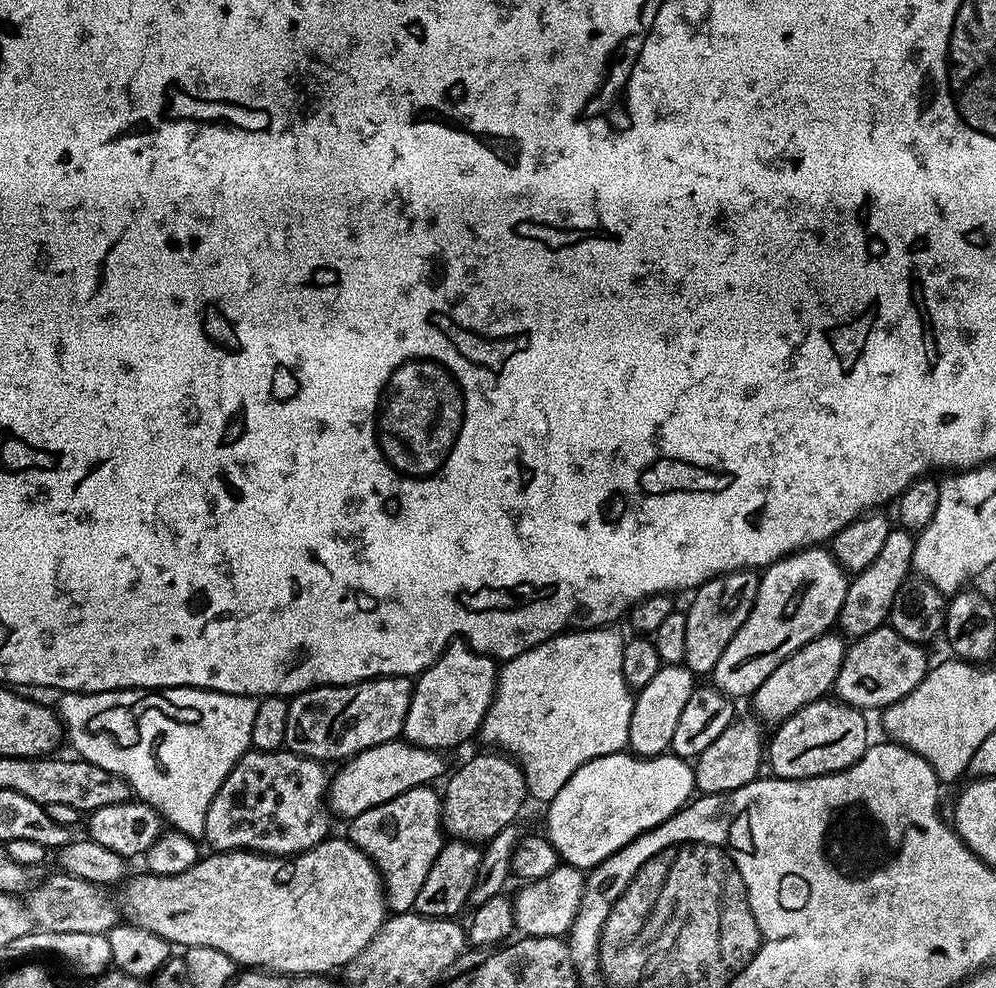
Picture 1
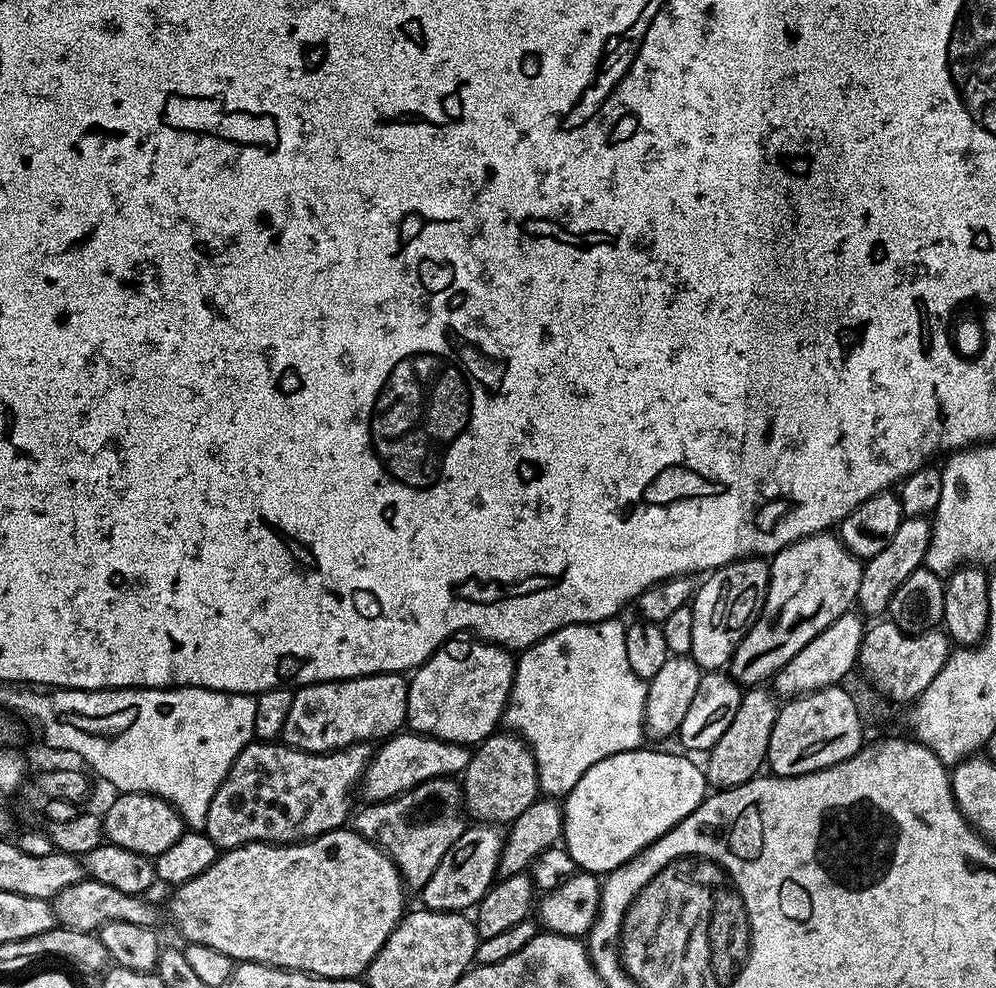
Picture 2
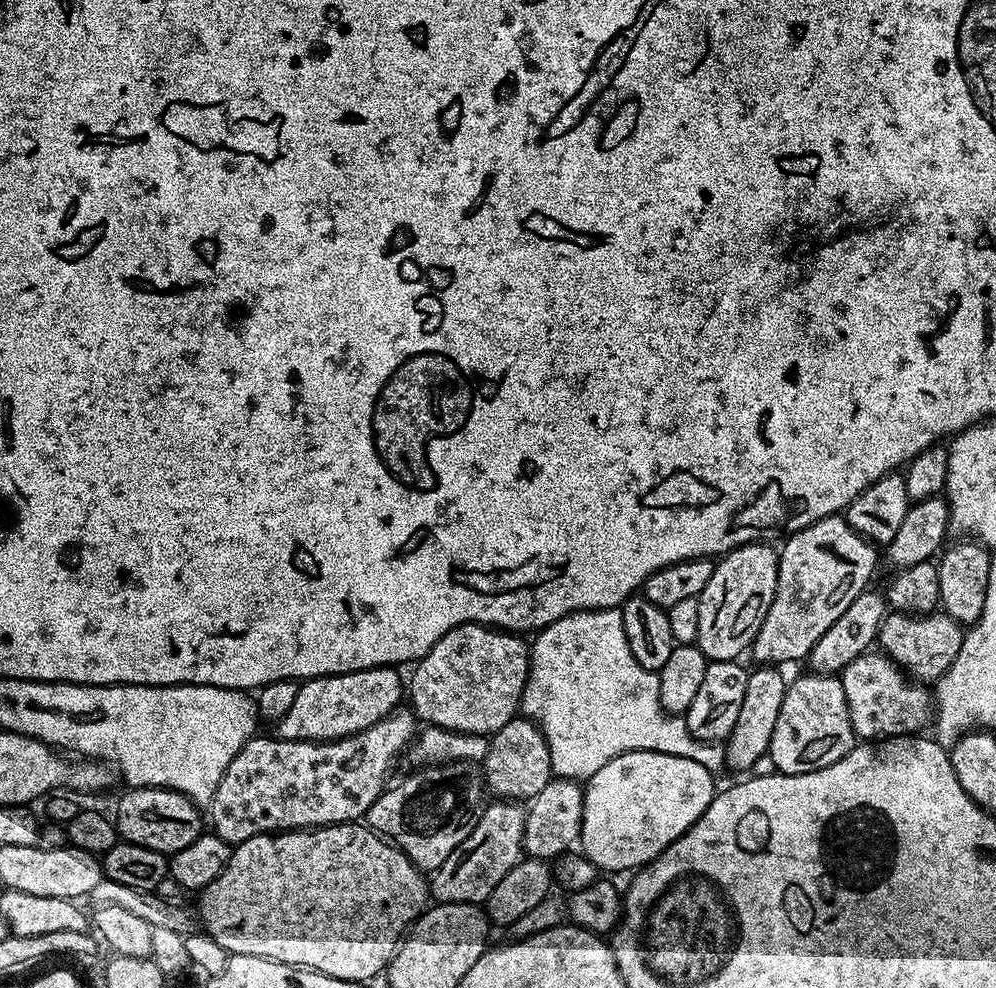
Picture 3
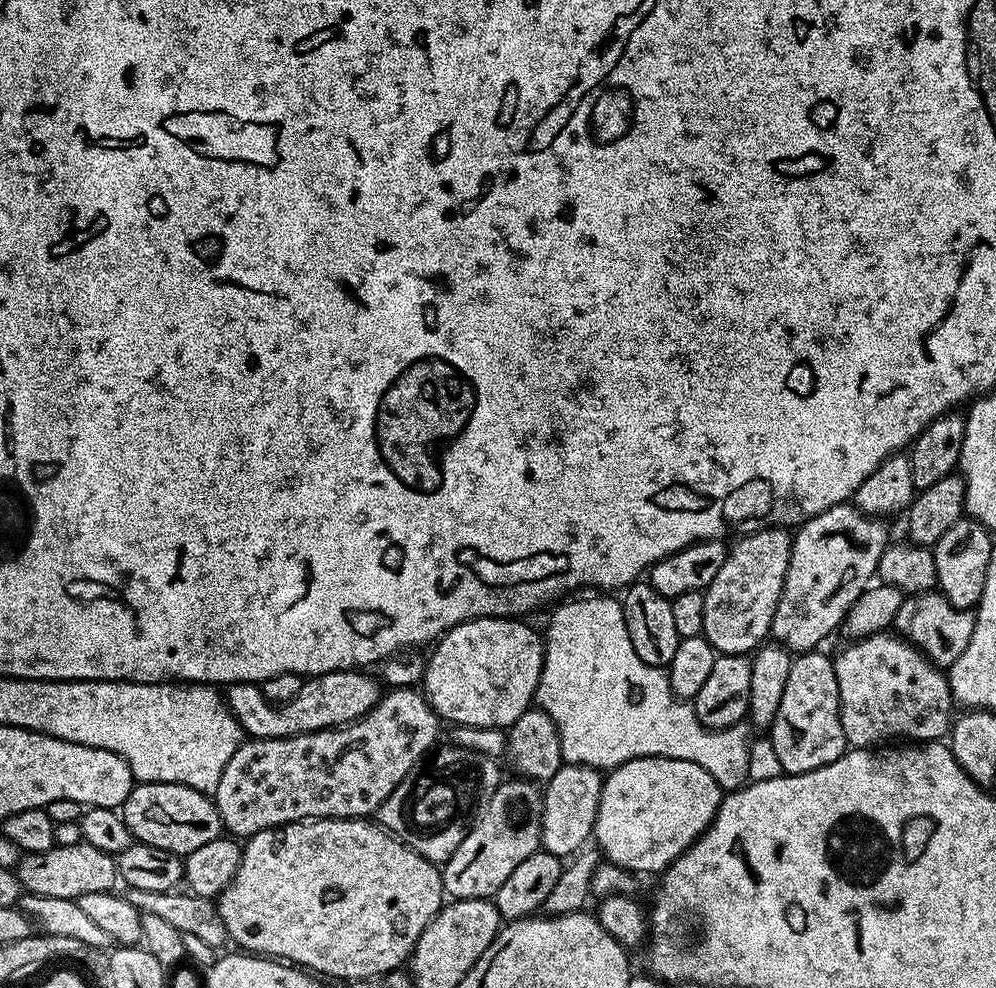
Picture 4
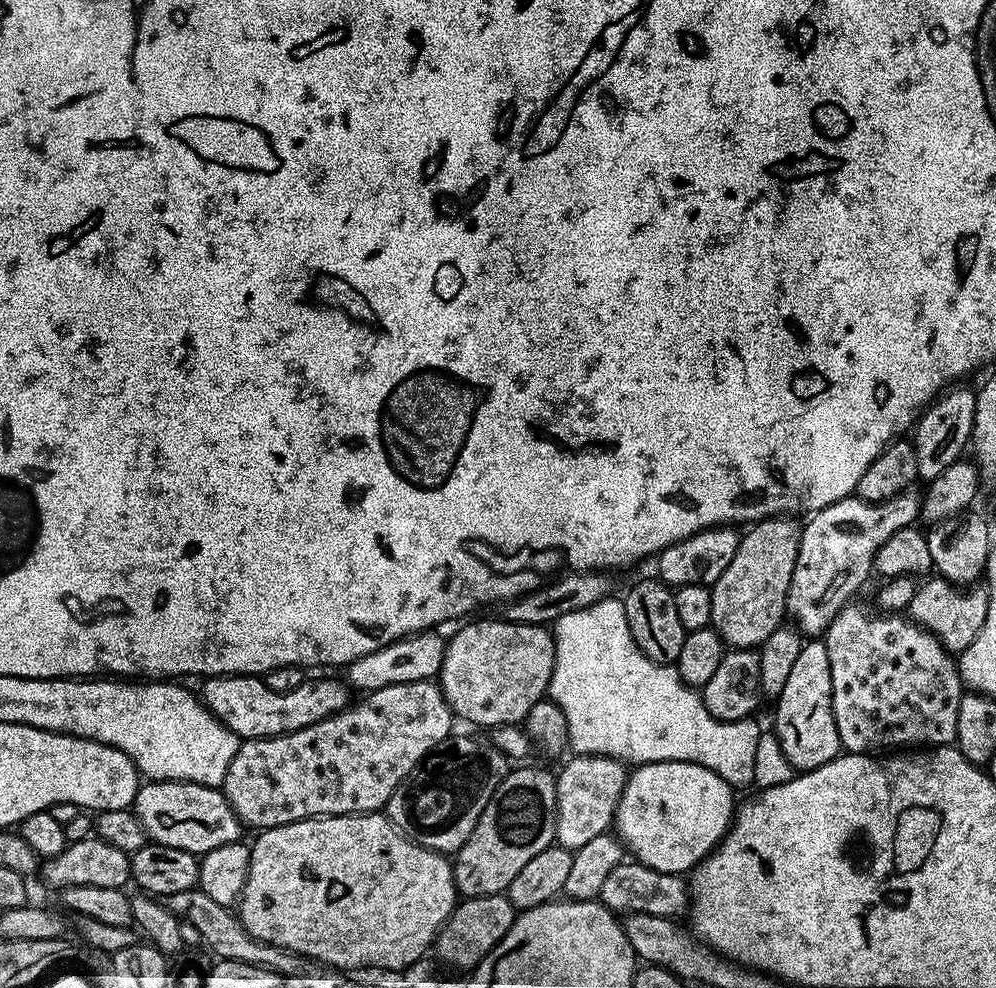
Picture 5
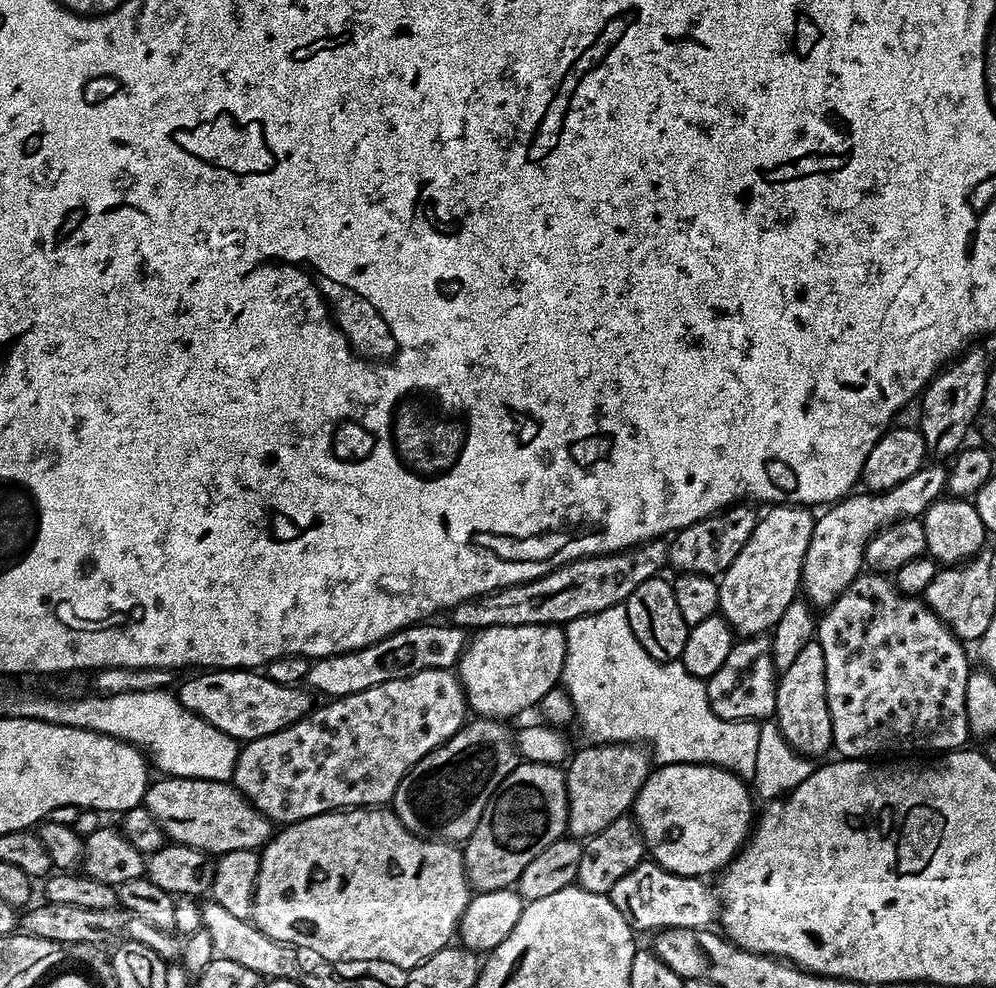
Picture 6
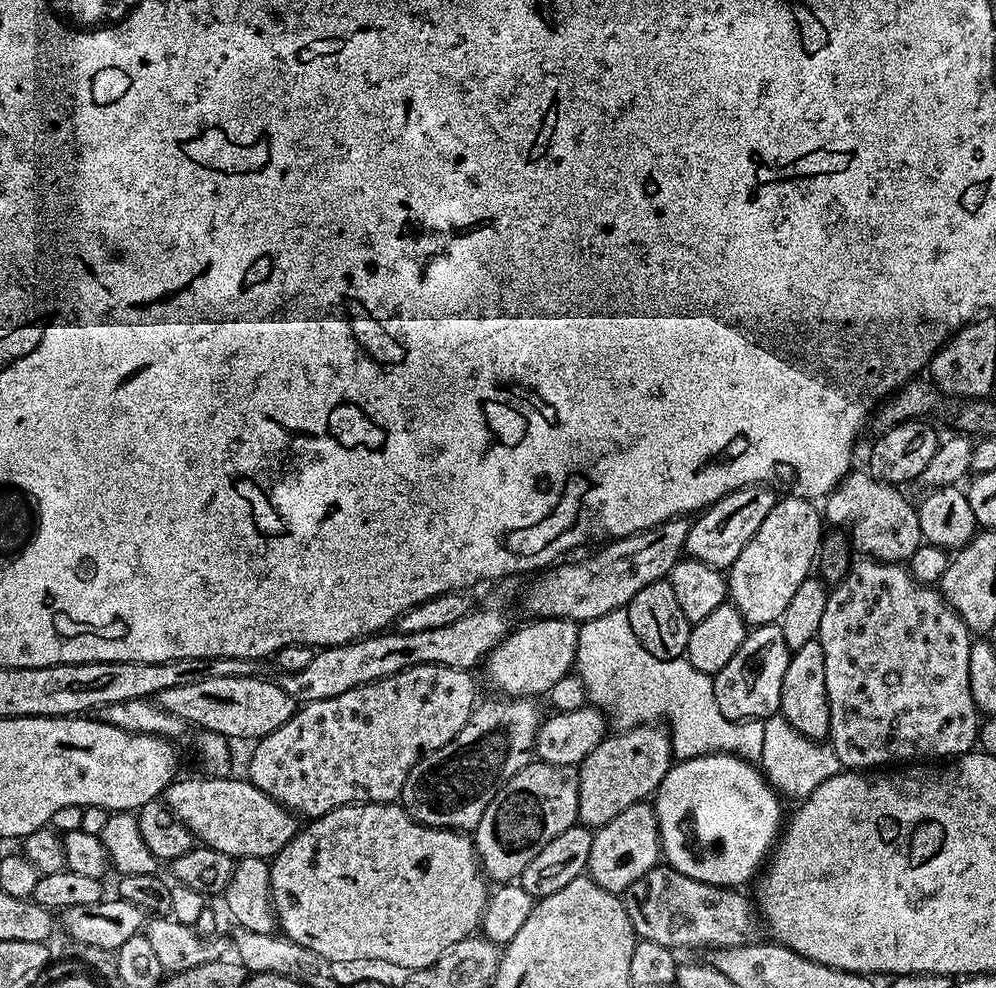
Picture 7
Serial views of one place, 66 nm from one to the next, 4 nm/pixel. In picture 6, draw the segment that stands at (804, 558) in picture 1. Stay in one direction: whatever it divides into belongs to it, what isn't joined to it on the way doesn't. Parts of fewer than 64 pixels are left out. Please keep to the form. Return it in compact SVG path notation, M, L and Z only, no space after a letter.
M928 462L910 478L906 478L906 482L890 490L879 494L863 494L864 496L849 494L843 500L833 503L827 510L821 511L824 513L816 516L816 525L810 534L810 550L806 550L806 558L800 575L803 599L816 610L830 607L844 593L846 586L850 586L850 582L854 582L854 578L861 575L865 567L864 551L873 536L888 525L895 524L897 520L923 517L926 509L945 495L947 482L948 468L940 462Z

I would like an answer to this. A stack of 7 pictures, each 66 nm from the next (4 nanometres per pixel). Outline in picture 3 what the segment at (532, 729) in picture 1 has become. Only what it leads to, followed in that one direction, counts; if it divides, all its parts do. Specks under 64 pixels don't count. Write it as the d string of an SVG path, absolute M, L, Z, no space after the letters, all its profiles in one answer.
M603 608L593 612L571 612L550 626L539 629L530 644L528 677L522 690L520 712L535 720L550 746L553 773L561 780L586 782L606 762L627 752L661 752L690 758L713 774L725 767L724 750L719 743L696 740L686 726L683 715L666 712L660 701L659 675L642 666L630 654L620 608Z

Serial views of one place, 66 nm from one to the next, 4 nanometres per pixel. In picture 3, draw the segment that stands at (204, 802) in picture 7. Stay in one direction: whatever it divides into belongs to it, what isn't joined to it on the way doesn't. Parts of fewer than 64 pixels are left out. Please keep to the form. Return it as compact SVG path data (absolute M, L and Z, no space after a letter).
M128 788L116 804L114 823L121 841L171 854L186 850L205 831L201 809L189 796L169 788Z

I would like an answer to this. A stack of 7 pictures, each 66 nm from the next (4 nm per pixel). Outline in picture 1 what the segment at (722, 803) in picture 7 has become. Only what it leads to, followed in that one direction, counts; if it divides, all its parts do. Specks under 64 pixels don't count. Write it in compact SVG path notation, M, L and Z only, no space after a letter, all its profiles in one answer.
M627 751L606 754L578 766L578 770L570 774L570 782L566 782L566 786L562 786L562 790L558 790L558 794L554 794L554 798L547 801L546 835L563 863L572 864L581 870L591 870L597 868L606 858L610 858L610 854L625 848L634 838L679 812L693 799L696 791L693 765L683 756L665 754L641 758Z

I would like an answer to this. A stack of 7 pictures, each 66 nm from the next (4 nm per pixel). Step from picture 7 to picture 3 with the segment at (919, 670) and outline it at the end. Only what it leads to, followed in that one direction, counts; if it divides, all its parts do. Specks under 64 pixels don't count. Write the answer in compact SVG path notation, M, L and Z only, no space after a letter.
M863 652L839 673L854 734L864 742L886 740L889 736L914 736L929 727L934 716L934 696L925 685L909 678L883 652Z

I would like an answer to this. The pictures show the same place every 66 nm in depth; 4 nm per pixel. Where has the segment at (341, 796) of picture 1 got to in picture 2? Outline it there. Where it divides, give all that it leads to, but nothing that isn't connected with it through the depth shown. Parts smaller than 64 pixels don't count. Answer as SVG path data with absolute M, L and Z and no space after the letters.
M401 730L387 737L373 751L372 760L358 785L359 795L364 795L363 799L367 803L377 804L380 800L392 800L403 792L409 792L427 780L443 776L459 777L466 766L470 766L472 753L473 749L467 744L455 744L433 736L424 736L420 732Z

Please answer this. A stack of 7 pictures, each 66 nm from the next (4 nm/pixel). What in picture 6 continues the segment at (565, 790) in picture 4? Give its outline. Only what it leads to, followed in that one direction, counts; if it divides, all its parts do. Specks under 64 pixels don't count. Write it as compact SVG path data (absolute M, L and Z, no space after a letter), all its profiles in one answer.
M592 742L587 746L589 748L582 749L577 756L575 753L566 764L568 832L576 838L598 834L606 830L610 822L625 815L635 805L636 795L642 790L642 786L648 781L648 773L654 768L649 753L634 744Z

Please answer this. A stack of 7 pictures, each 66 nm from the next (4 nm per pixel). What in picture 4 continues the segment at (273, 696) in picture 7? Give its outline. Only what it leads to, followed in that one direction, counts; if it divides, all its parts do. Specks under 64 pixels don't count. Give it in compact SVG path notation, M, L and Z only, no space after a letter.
M349 670L346 672L327 672L321 676L310 676L305 679L302 690L290 698L285 704L271 704L264 697L263 691L254 684L229 684L226 688L226 703L234 718L240 723L249 737L258 740L270 738L286 738L298 734L310 734L323 728L335 728L341 724L349 724L352 720L361 720L371 708L380 703L382 684L375 675L367 676L364 670Z

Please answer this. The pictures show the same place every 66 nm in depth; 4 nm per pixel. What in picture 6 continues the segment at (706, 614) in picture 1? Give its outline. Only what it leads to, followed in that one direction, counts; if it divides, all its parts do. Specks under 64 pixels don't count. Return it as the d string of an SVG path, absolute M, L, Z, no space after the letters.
M777 504L767 511L757 519L746 546L738 550L738 558L718 580L719 615L740 638L771 633L786 606L797 599L806 550L810 550L810 534L816 525L816 516L798 504Z

